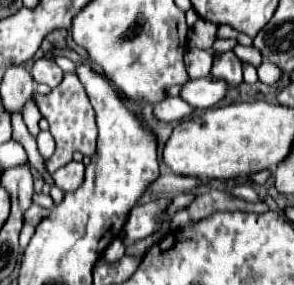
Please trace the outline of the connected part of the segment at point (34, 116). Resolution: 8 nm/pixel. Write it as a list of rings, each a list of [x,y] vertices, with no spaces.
[[[29,99],[26,104],[24,105],[23,109],[23,120],[26,123],[28,130],[30,131],[31,135],[36,138],[40,132],[38,123],[42,118],[41,113],[37,109],[37,106],[33,99]]]

